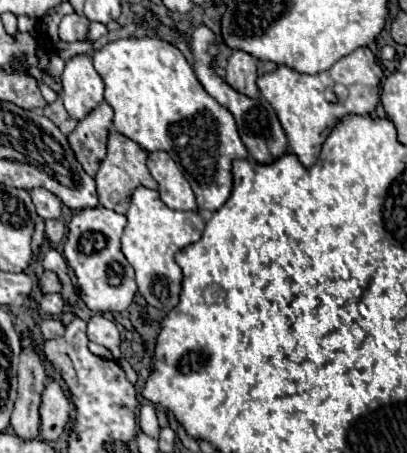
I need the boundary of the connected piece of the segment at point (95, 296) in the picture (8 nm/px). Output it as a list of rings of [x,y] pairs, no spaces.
[[[104,206],[86,208],[72,216],[68,224],[68,238],[64,244],[64,258],[76,274],[82,302],[92,312],[122,312],[136,294],[134,270],[120,250],[120,236],[126,226],[126,216]]]

